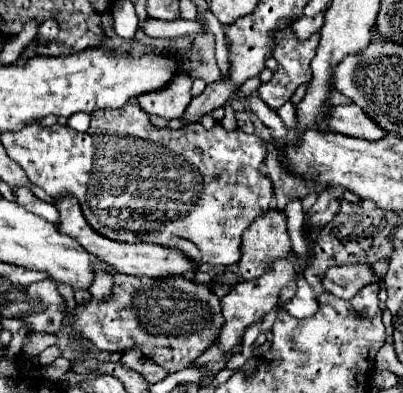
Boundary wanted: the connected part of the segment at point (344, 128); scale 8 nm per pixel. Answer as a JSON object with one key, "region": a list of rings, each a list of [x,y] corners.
{"region":[[[353,103],[337,105],[333,109],[331,119],[329,119],[329,129],[349,135],[349,137],[369,139],[369,141],[375,141],[375,139],[381,139],[387,135],[385,131],[381,131],[381,127],[375,121],[371,121],[371,117],[361,107],[353,105]]]}

